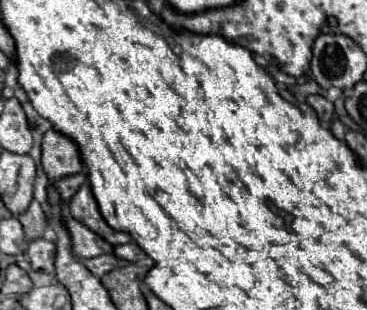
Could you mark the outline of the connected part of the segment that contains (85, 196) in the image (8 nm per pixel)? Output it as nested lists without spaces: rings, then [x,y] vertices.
[[[87,183],[81,185],[81,189],[69,201],[69,209],[71,209],[71,215],[77,221],[81,221],[83,225],[87,225],[91,231],[99,233],[99,237],[103,237],[107,243],[111,243],[111,245],[123,245],[123,243],[129,243],[131,241],[131,235],[129,233],[115,231],[115,229],[111,229],[105,223],[105,219],[99,213],[97,201],[95,201],[95,197],[91,193],[91,187]]]

